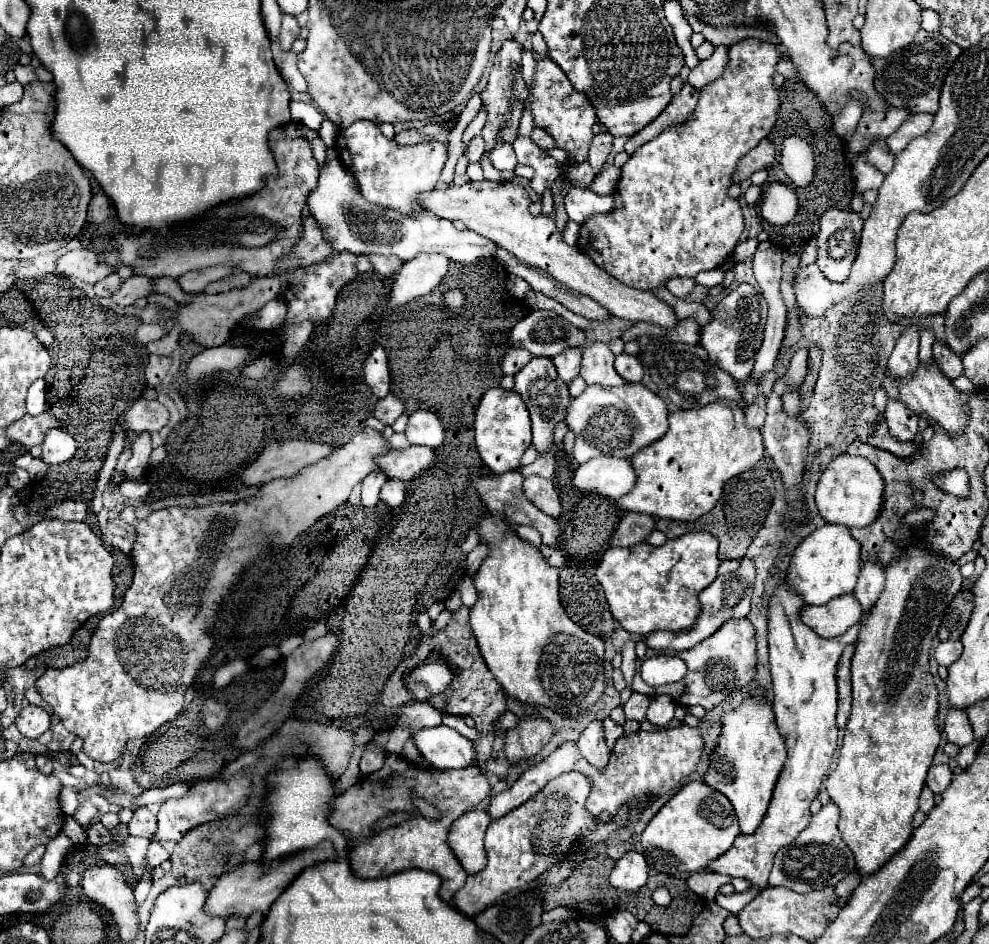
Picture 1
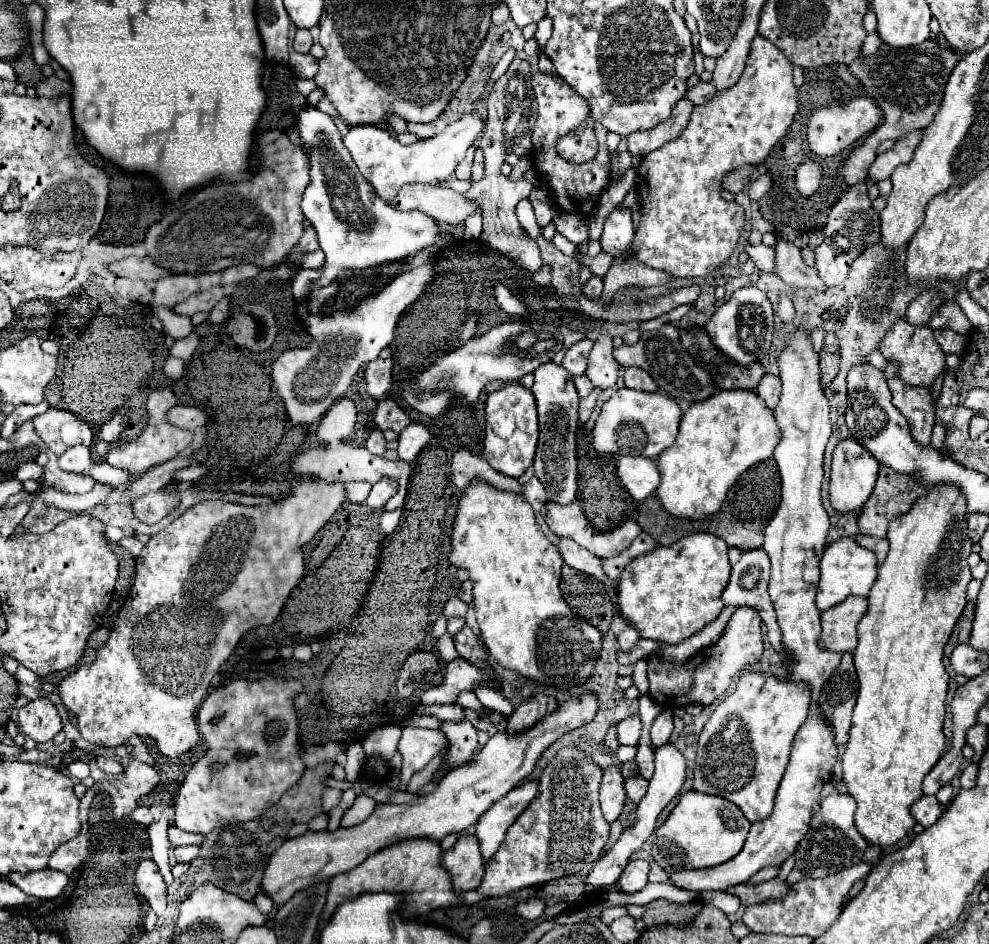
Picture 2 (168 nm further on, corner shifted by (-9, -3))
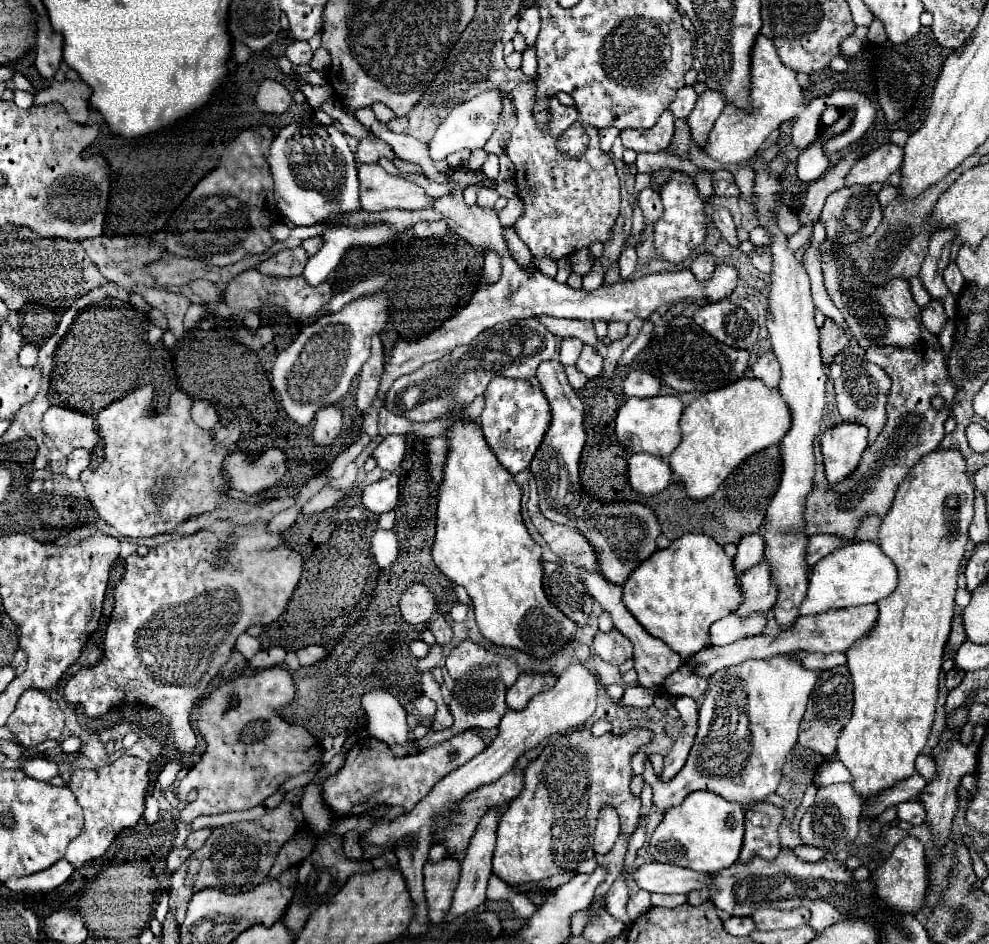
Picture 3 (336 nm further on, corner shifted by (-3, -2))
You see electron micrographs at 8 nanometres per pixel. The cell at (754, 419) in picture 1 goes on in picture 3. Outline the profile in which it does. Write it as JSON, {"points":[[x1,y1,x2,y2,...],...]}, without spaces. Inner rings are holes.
{"points":[[766,351,764,355,760,355,754,361,752,373,756,377,760,377,768,387,776,387,780,381,780,363,778,363,774,351]]}

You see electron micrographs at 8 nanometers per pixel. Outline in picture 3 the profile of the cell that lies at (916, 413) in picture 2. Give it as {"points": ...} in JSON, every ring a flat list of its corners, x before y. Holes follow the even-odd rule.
{"points":[[924,339,918,341,914,347,910,349,900,349,900,347,868,347,866,349,866,357,868,361,880,365,892,379,892,387,890,387,890,395,888,395,888,403,886,403,886,413,888,419,882,427,882,431,878,433,876,441,870,443,858,463,858,467,852,471,852,475,848,475,846,479,828,485,826,489,822,487,812,487,810,495,806,497,806,509,804,509,804,533,808,537,812,535,836,535,838,539,844,541,854,541,854,533,860,527,860,519,866,519,870,515,878,515,884,517,894,501,896,489,900,485,900,481,904,481,904,477,908,475,908,471,912,469,912,465,916,465,916,461,920,461,920,457,924,457,926,453,934,451,940,441,944,439,944,421,950,415,950,405,956,397,956,385,948,375,948,367,946,367,946,357,942,353,942,347,930,347],[934,397,942,397,944,399,944,409,934,409,932,407,932,399]]}

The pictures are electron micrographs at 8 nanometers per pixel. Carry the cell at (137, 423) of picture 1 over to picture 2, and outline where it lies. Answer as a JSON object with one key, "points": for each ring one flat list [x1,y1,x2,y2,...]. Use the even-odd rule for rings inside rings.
{"points":[[174,406,170,412,168,412,168,422,176,428,182,428,182,430,194,430,198,426,204,426,208,422,206,414,198,408,190,408,190,406]]}

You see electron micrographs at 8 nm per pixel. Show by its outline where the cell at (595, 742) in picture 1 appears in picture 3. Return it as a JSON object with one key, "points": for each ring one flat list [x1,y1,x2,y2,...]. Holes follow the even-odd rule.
{"points":[[612,807,602,809,600,817,598,817,596,833,594,833,594,853,606,855,614,847,618,835,620,835,620,817,618,817,616,809,612,809]]}

